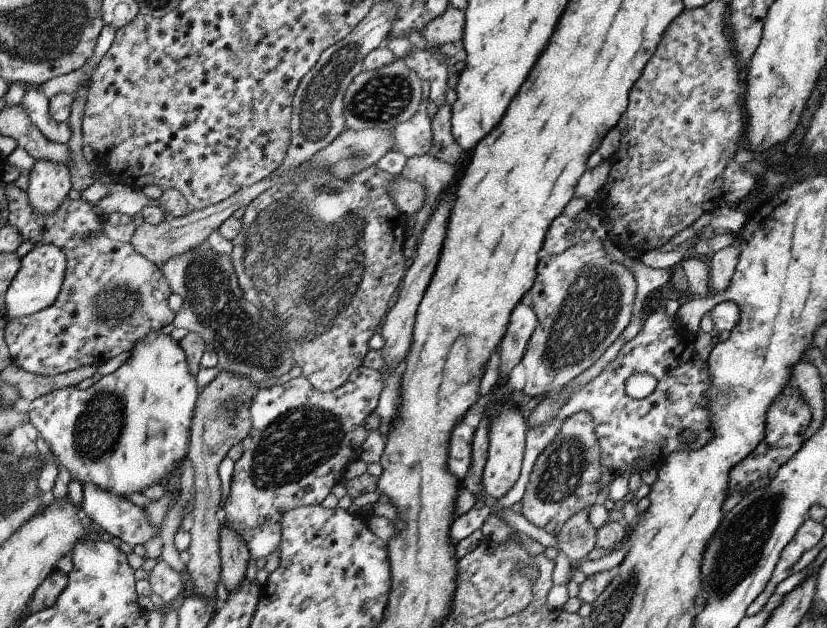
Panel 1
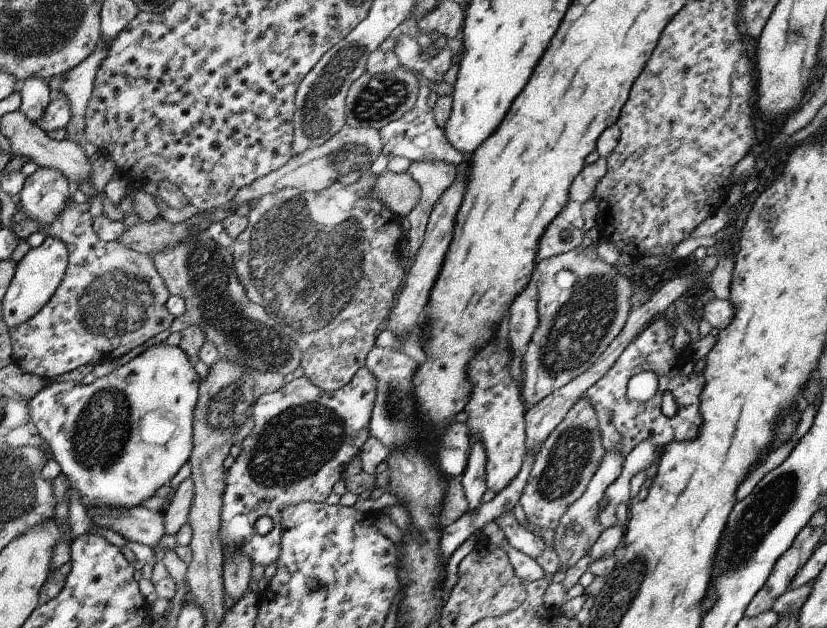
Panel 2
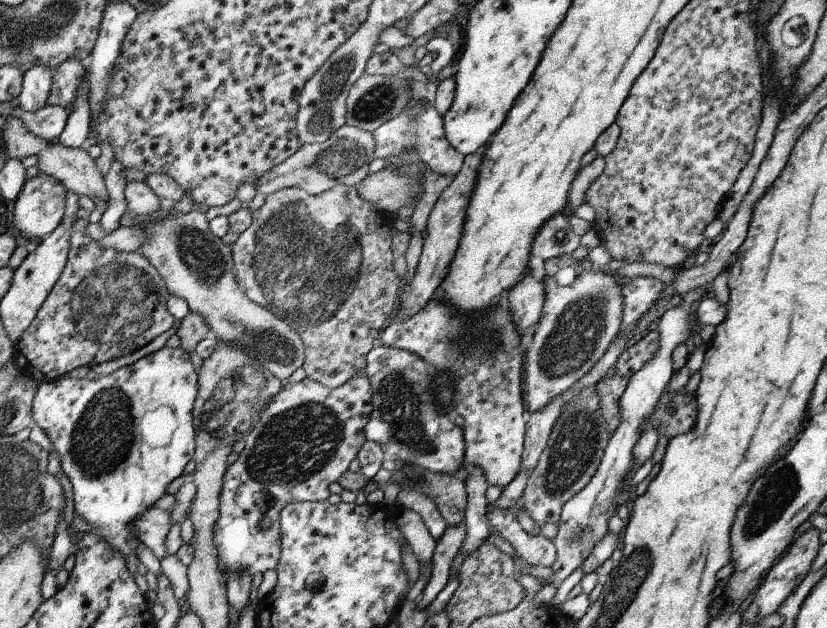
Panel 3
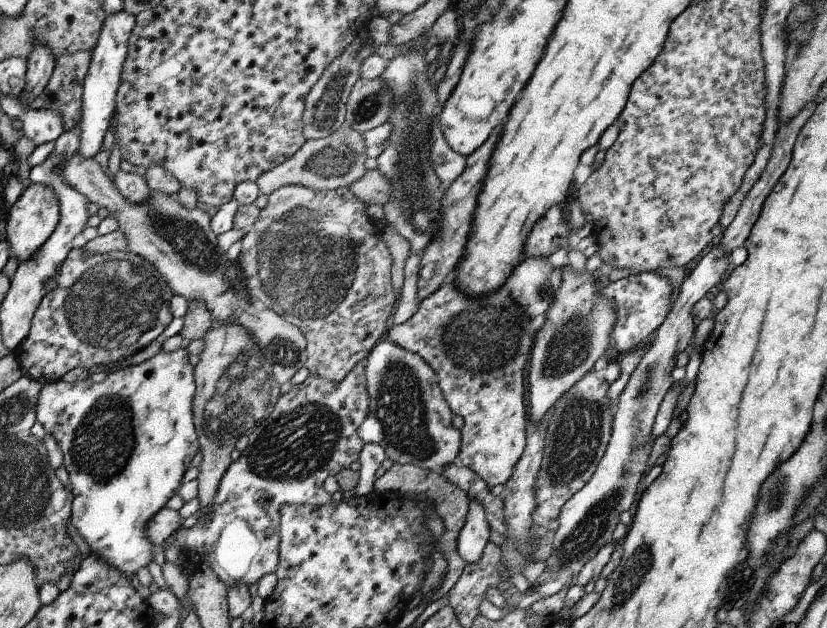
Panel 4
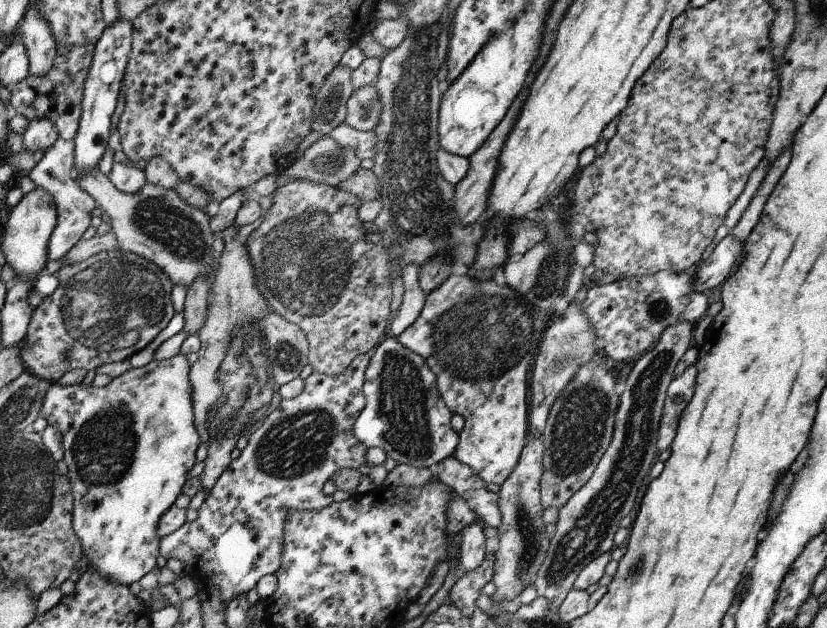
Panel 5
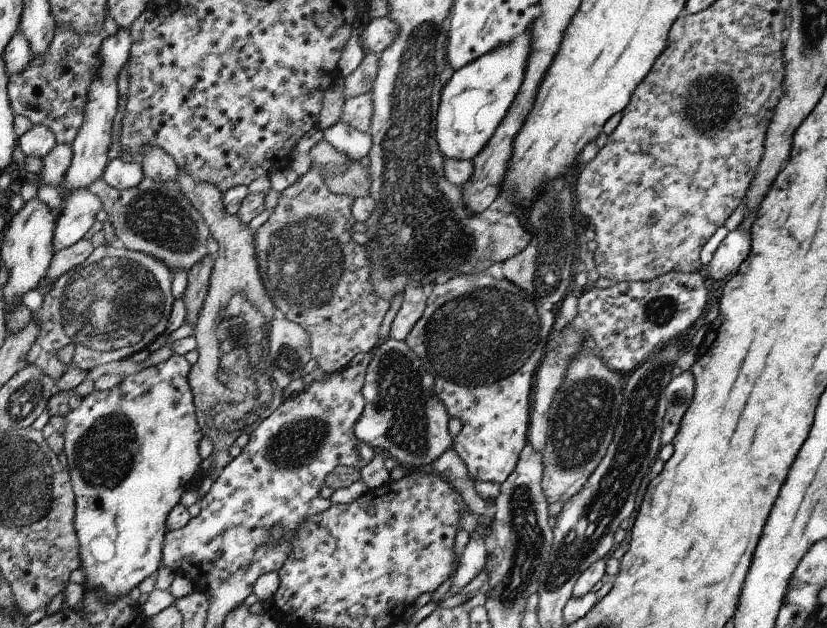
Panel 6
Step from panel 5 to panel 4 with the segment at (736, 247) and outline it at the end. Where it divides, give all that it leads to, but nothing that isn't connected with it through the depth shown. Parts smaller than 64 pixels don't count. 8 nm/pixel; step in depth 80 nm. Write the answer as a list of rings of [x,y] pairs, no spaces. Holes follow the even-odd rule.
[[[716,244],[712,246],[712,250],[708,254],[704,254],[700,261],[697,262],[696,268],[692,270],[689,276],[686,276],[684,283],[680,286],[680,294],[678,299],[674,302],[672,310],[668,312],[666,320],[660,324],[656,330],[648,351],[642,358],[640,364],[636,366],[636,370],[632,372],[628,383],[625,385],[624,391],[620,392],[616,406],[614,406],[614,420],[612,422],[611,438],[609,444],[604,452],[604,456],[600,460],[596,471],[592,474],[589,482],[577,494],[574,494],[570,501],[561,509],[558,514],[560,524],[554,541],[552,544],[552,553],[550,558],[545,561],[546,568],[534,582],[536,592],[541,596],[550,597],[558,594],[560,590],[564,590],[566,586],[573,586],[578,574],[586,562],[590,562],[596,554],[602,550],[602,546],[613,542],[614,528],[620,522],[620,515],[628,511],[637,493],[638,483],[645,474],[648,474],[648,461],[652,452],[652,446],[655,440],[652,440],[652,430],[654,428],[655,419],[658,414],[659,406],[664,400],[666,393],[673,385],[672,372],[676,367],[677,356],[679,353],[684,352],[686,348],[692,344],[694,340],[694,333],[697,320],[693,318],[692,308],[696,305],[698,300],[701,300],[709,290],[721,282],[722,276],[725,274],[729,267],[730,254],[726,254],[722,250],[722,246]]]

